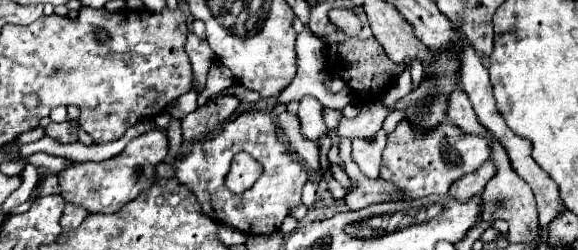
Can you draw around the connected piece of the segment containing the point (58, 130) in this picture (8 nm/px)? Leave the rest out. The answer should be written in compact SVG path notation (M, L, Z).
M64 121L64 123L50 123L46 127L46 135L54 137L60 143L74 143L74 141L78 141L78 135L76 135L76 131L72 129L72 125L68 121Z

